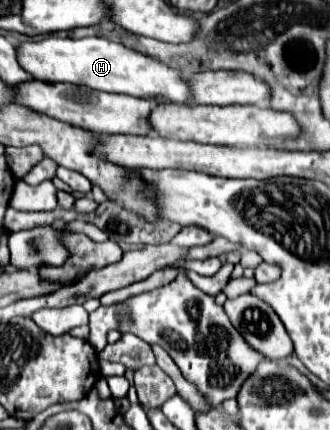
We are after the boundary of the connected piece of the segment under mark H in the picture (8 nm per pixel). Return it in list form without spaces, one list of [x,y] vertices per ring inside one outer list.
[[[46,37],[42,41],[26,41],[16,47],[16,55],[22,69],[38,81],[84,85],[96,91],[126,93],[132,97],[158,95],[174,103],[184,103],[188,99],[186,77],[178,69],[170,69],[158,59],[152,59],[148,55],[142,55],[134,49],[128,49],[120,43],[102,37],[84,37],[84,39]]]

